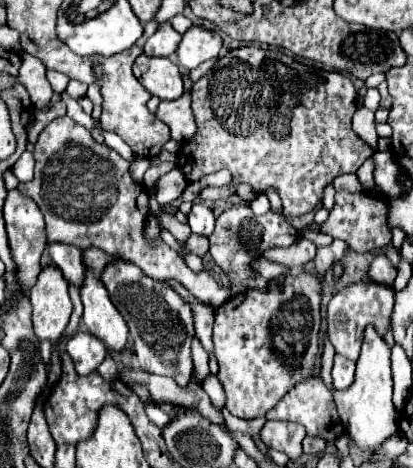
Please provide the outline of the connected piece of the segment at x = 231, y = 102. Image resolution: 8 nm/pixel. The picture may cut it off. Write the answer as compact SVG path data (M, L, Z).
M238 47L228 53L224 69L214 67L192 89L192 111L196 119L196 135L178 151L178 167L188 181L196 181L208 173L228 169L232 183L228 191L234 193L238 183L250 183L258 193L266 187L276 187L282 199L284 217L300 217L312 211L322 199L322 189L342 173L356 173L358 167L374 151L350 127L356 111L356 89L348 75L338 71L316 69L294 61L292 57L260 49Z

